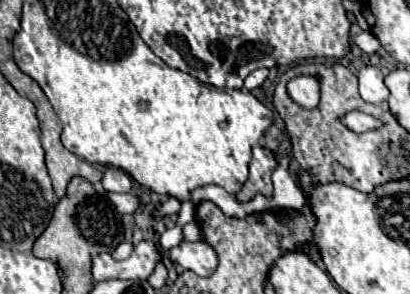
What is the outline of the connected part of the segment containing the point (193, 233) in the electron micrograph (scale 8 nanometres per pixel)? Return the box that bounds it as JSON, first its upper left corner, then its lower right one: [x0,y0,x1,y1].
[183,221,203,241]

